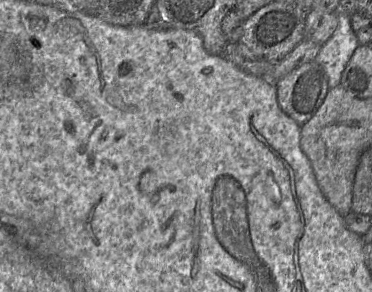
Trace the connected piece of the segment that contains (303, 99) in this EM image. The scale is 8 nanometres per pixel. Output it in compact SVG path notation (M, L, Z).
M314 60L275 82L282 111L300 126L310 120L330 89L327 76Z

